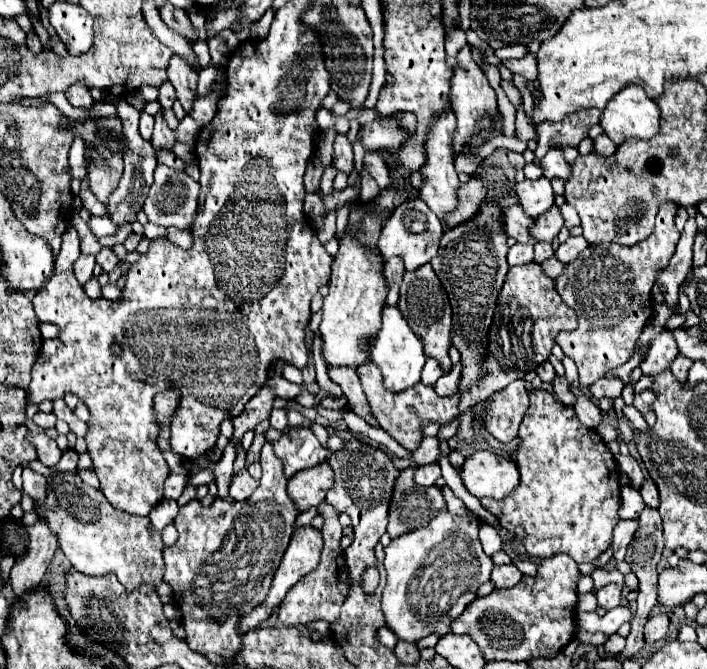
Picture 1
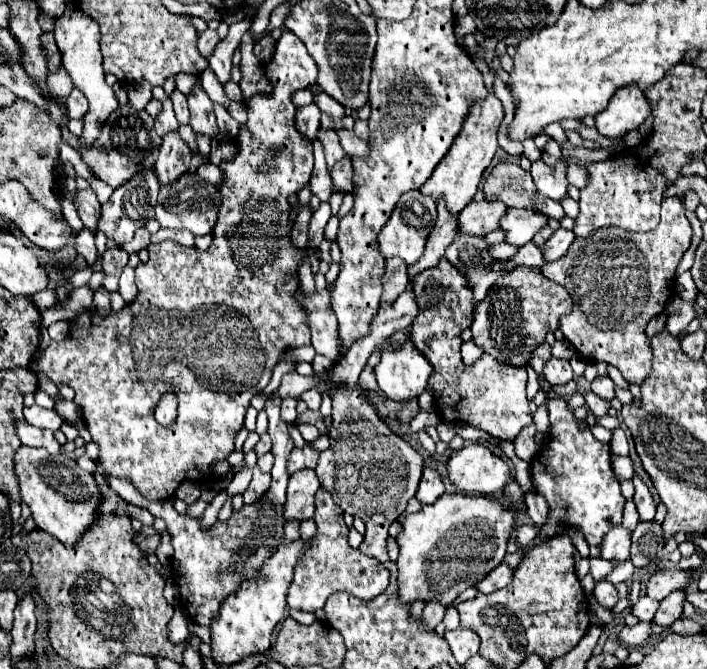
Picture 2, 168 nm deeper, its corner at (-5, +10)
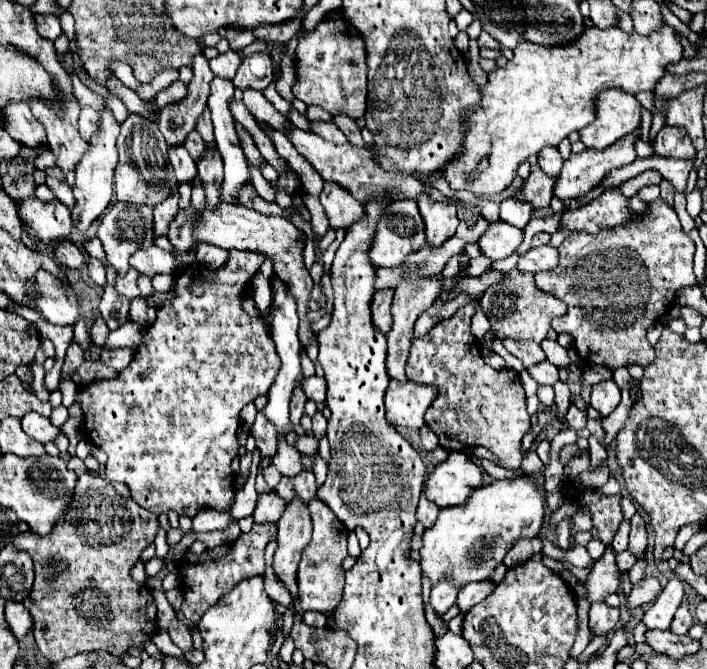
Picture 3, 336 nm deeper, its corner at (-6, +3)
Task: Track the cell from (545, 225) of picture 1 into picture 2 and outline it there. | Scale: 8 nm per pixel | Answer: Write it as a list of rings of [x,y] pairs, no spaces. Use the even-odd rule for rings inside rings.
[[[512,208],[500,218],[500,230],[504,232],[504,242],[512,246],[524,246],[532,240],[532,236],[548,224],[548,218],[544,214],[524,210],[524,208]]]

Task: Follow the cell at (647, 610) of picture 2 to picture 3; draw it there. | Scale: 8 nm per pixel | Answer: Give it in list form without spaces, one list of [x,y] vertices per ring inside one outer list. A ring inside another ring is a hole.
[[[679,577],[669,579],[667,583],[667,593],[661,593],[655,603],[647,609],[643,623],[649,629],[669,629],[671,619],[675,615],[675,609],[679,607],[683,597],[683,581]]]

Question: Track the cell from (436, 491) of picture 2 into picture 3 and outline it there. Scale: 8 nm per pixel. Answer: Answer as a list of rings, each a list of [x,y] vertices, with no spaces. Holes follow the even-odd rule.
[[[423,493],[421,501],[419,501],[419,507],[417,507],[417,521],[423,523],[425,527],[429,527],[429,525],[433,525],[437,515],[439,515],[439,505],[433,505],[433,501],[429,501]]]

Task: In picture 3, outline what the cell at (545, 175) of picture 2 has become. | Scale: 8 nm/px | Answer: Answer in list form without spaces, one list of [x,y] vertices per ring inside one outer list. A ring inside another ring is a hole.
[[[639,131],[623,137],[621,141],[613,143],[609,149],[601,149],[601,151],[593,151],[593,149],[587,149],[583,153],[571,153],[571,157],[563,163],[563,169],[555,181],[555,187],[553,187],[553,195],[561,201],[567,201],[567,199],[575,199],[575,197],[585,197],[603,177],[607,171],[611,169],[617,169],[617,167],[623,167],[627,163],[633,163],[637,159],[635,151],[633,151],[633,143],[635,139],[639,139]]]

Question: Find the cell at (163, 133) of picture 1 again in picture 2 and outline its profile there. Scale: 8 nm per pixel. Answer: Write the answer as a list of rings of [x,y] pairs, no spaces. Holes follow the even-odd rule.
[[[178,132],[166,134],[160,146],[160,156],[156,162],[156,176],[160,186],[174,184],[182,174],[188,172],[190,166],[190,148],[180,138]]]

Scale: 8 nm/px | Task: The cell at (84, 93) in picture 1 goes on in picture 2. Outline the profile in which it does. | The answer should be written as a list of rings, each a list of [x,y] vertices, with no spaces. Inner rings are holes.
[[[74,88],[70,92],[70,96],[66,98],[66,110],[68,110],[68,118],[74,118],[74,120],[84,118],[84,114],[88,112],[88,100],[86,100],[86,96],[80,90]]]

